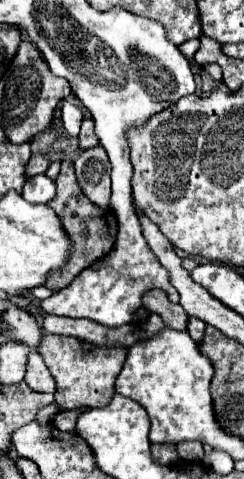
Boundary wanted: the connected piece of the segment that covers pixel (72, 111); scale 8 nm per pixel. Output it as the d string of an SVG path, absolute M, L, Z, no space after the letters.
M67 101L63 102L61 107L61 120L65 131L70 136L78 136L80 122L82 122L82 110L76 104Z

